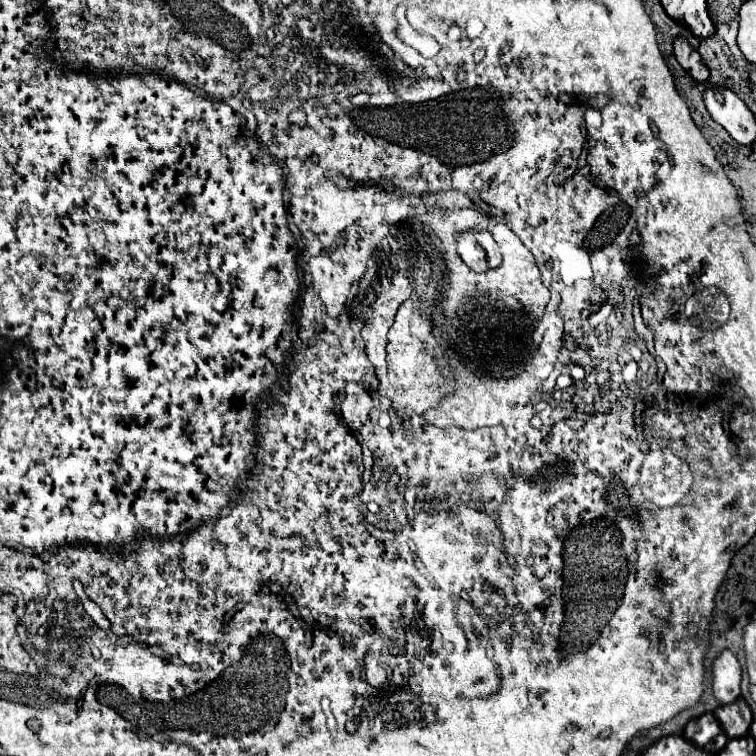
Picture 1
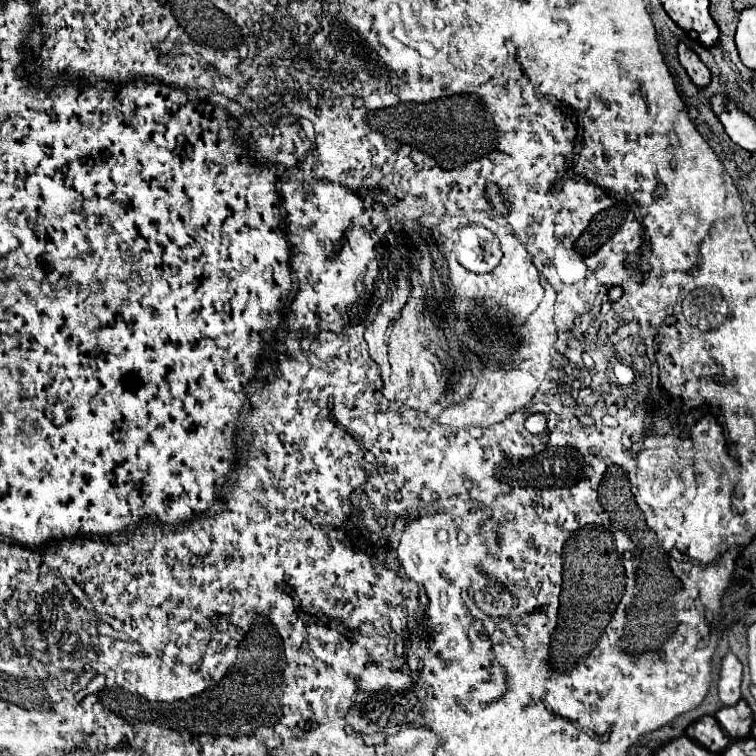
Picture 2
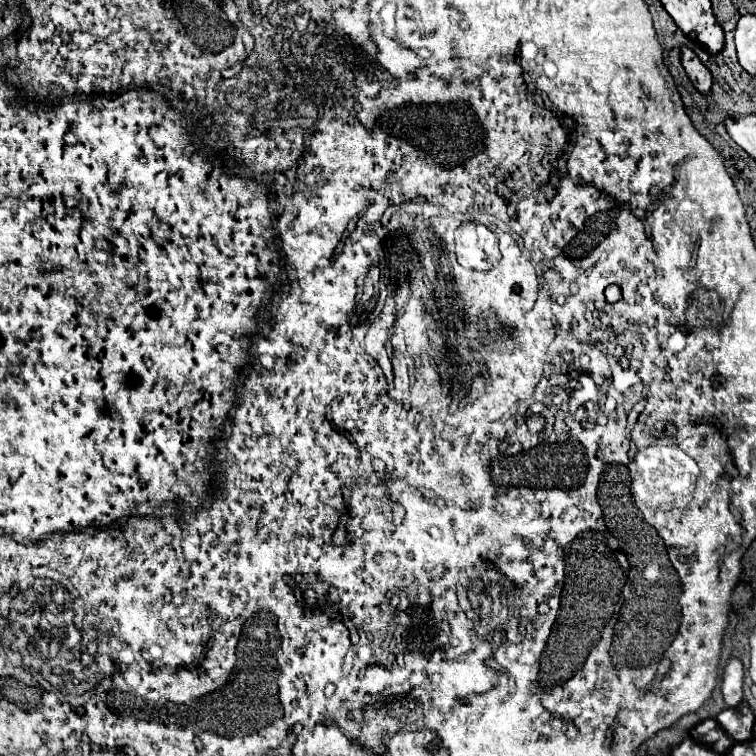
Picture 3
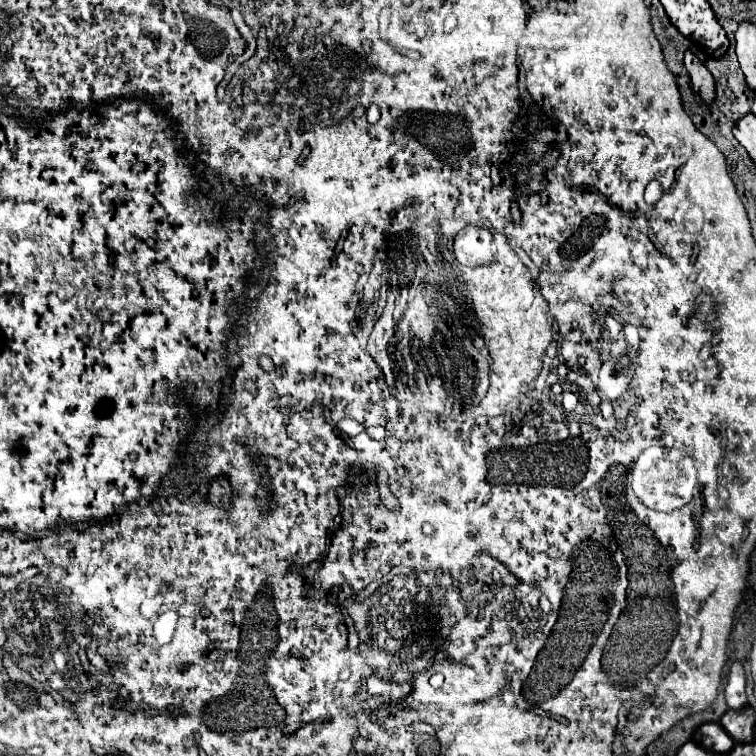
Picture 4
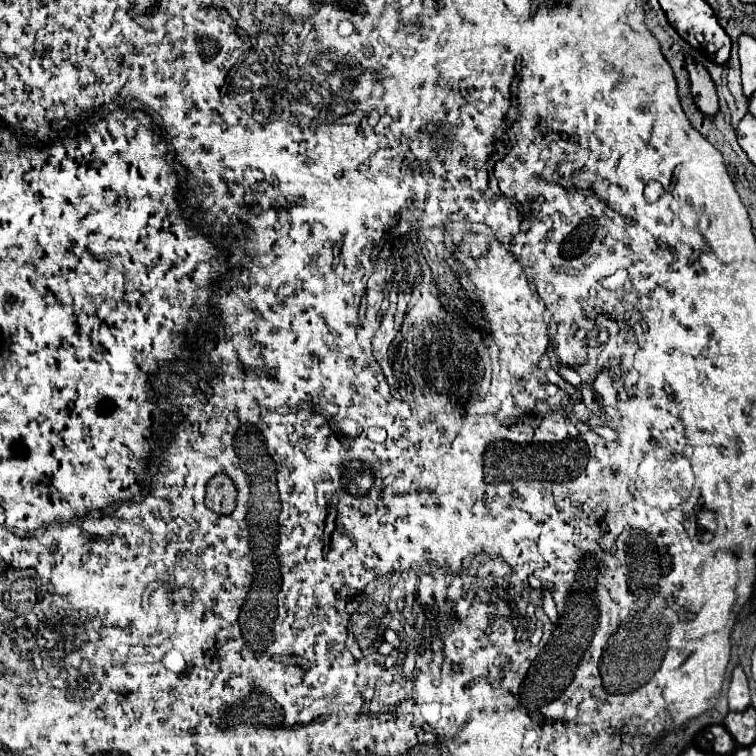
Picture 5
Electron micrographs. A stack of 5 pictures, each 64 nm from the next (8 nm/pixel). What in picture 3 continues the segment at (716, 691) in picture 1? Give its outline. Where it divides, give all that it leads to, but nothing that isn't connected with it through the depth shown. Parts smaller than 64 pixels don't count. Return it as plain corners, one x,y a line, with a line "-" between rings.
732,656
724,668
724,676
722,676
722,696
724,696
724,702
726,706
736,706
744,700
742,696
742,676
744,676
744,670
742,670
742,662

